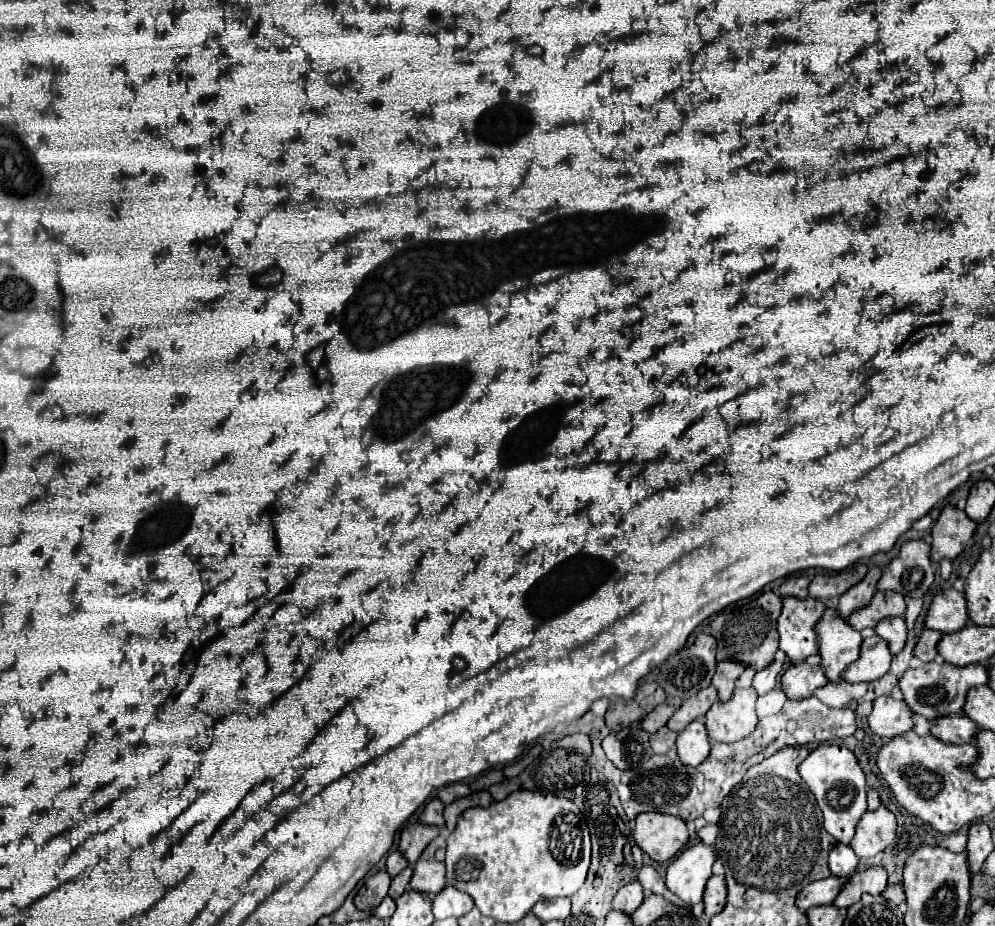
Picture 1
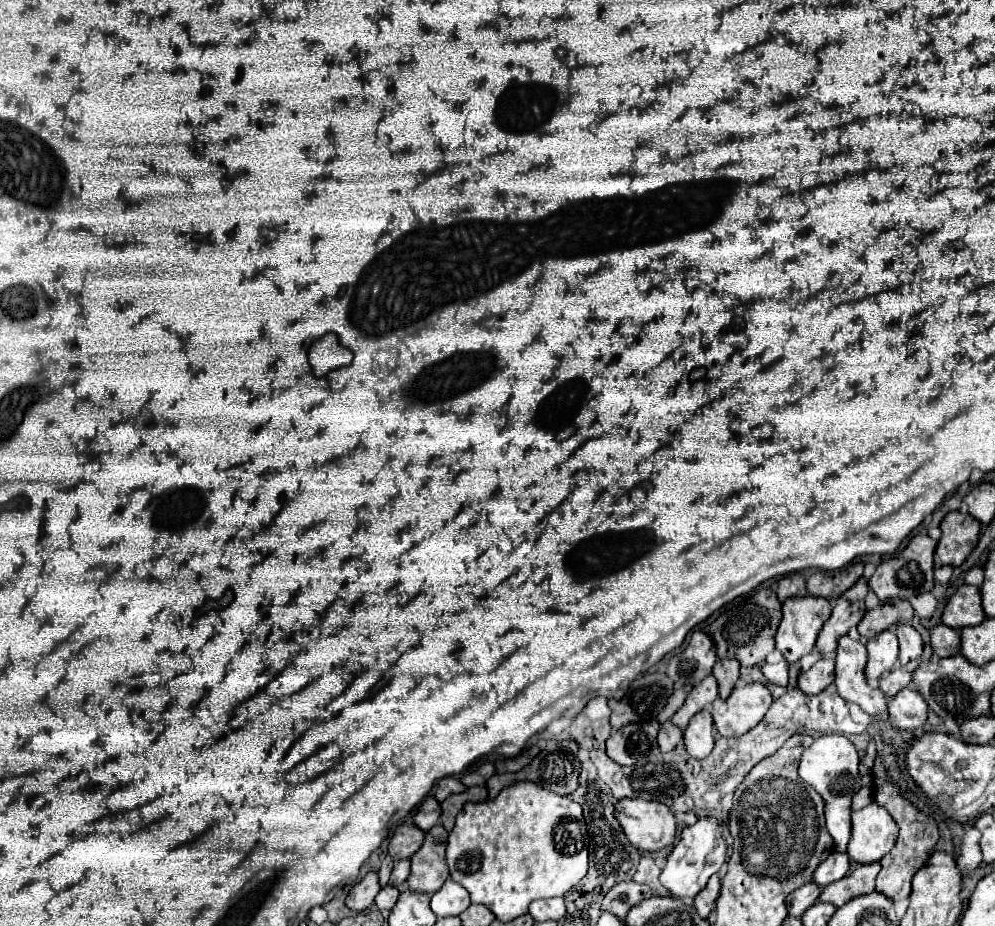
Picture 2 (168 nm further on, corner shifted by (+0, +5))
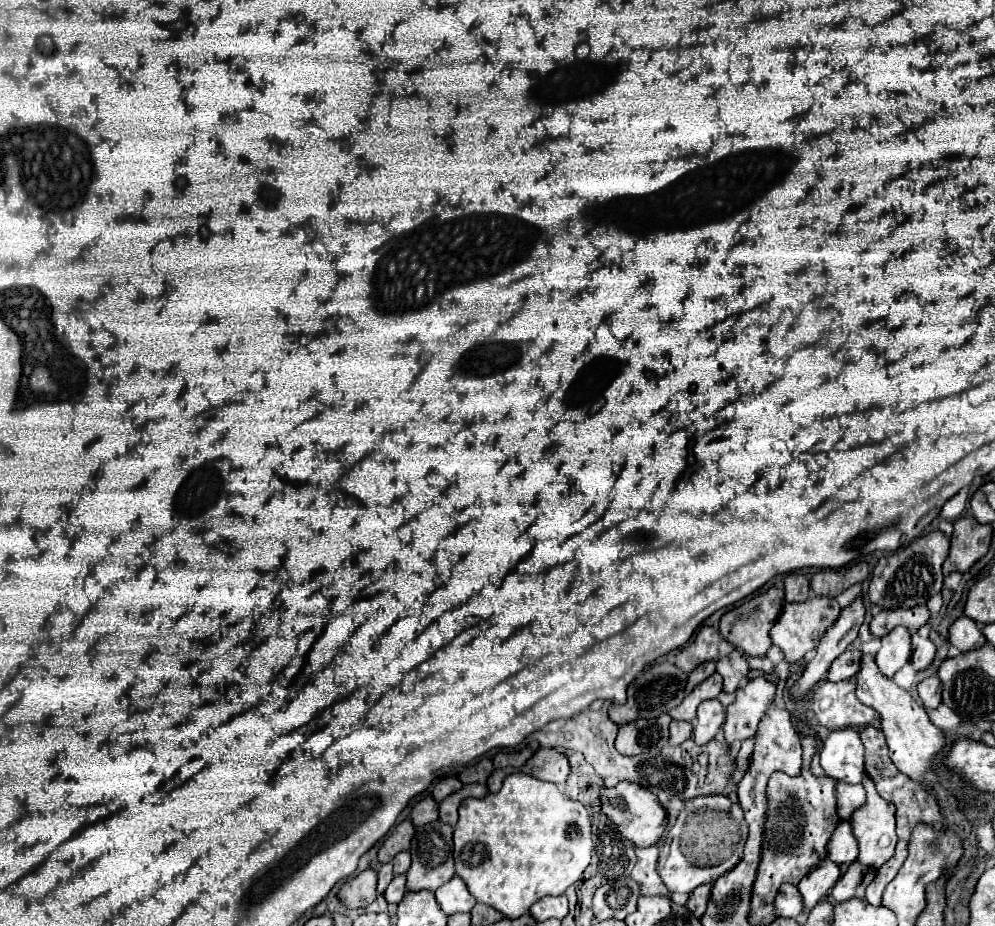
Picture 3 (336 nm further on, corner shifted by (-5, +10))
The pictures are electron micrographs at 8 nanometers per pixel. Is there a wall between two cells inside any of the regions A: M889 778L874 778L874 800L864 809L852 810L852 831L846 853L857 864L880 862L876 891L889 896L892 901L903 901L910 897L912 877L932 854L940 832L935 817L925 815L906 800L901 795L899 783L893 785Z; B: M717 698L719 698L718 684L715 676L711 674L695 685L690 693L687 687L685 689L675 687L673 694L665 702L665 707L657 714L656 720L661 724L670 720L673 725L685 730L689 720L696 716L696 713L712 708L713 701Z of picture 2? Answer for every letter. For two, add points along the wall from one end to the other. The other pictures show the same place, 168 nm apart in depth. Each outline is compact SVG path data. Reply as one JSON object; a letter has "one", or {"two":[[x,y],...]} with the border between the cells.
{"A":{"two":[[873,800],[886,810],[898,828],[894,844],[880,861]]},"B":{"two":[[689,693],[682,704],[670,716],[670,719]]}}

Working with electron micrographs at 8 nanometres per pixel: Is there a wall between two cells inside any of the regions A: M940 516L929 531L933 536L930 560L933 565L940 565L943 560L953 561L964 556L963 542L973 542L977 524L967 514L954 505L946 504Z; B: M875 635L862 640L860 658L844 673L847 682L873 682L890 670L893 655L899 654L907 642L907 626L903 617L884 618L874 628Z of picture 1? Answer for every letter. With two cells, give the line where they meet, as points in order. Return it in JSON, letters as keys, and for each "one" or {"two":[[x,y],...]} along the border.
{"A":"one","B":{"two":[[875,633],[888,643],[888,648],[892,655]]}}

